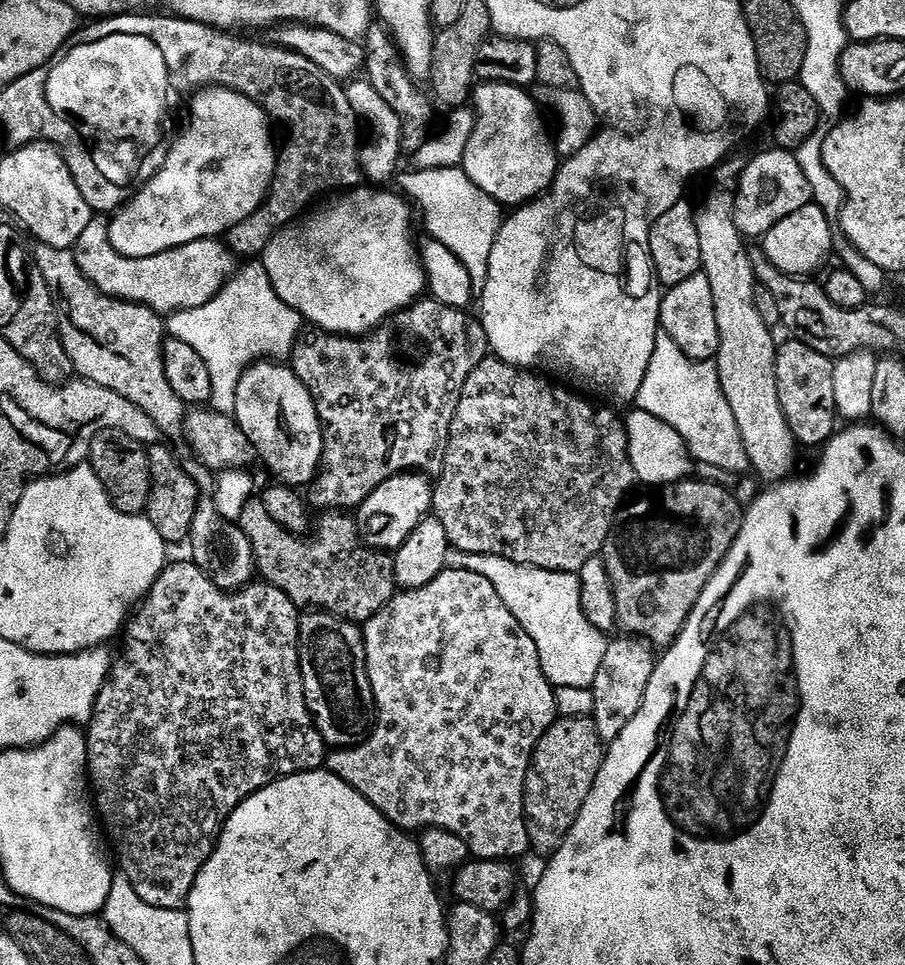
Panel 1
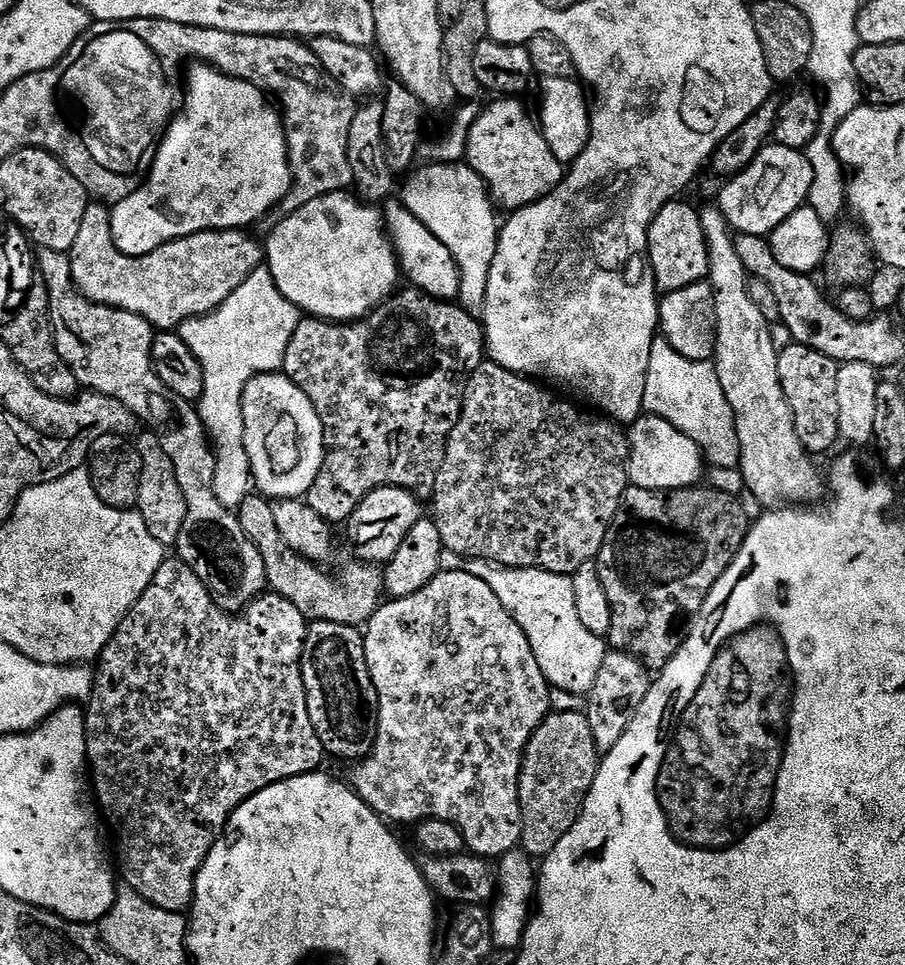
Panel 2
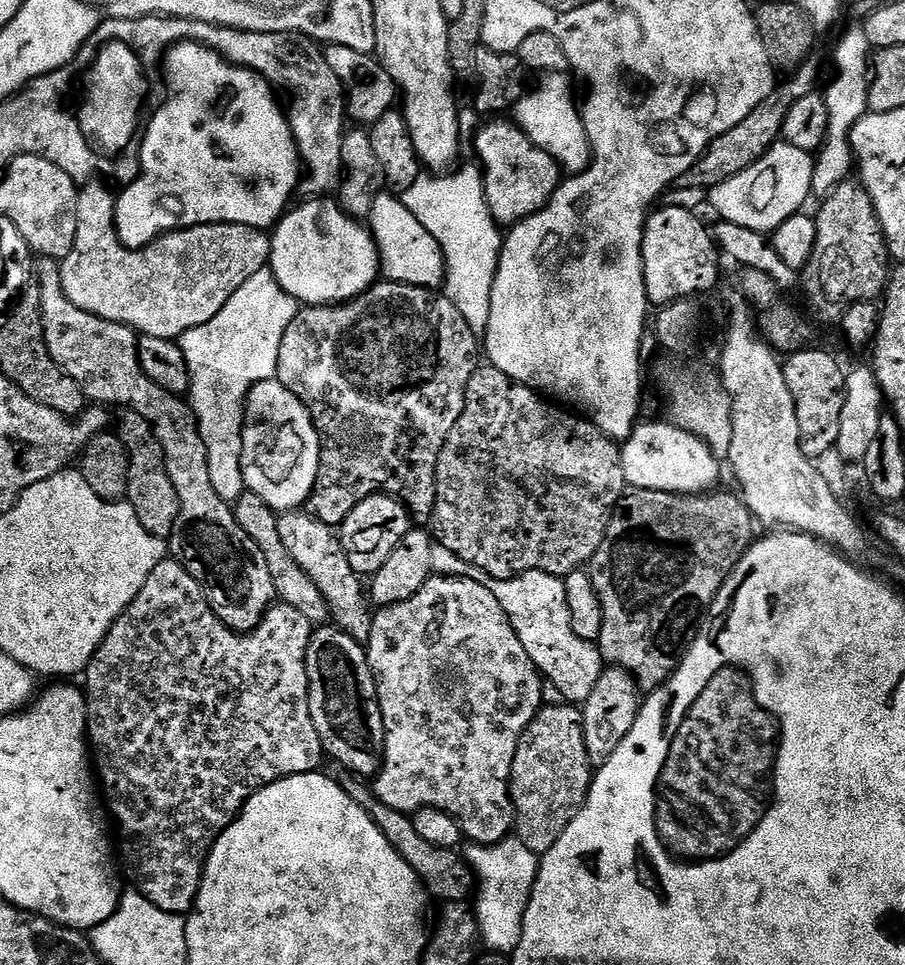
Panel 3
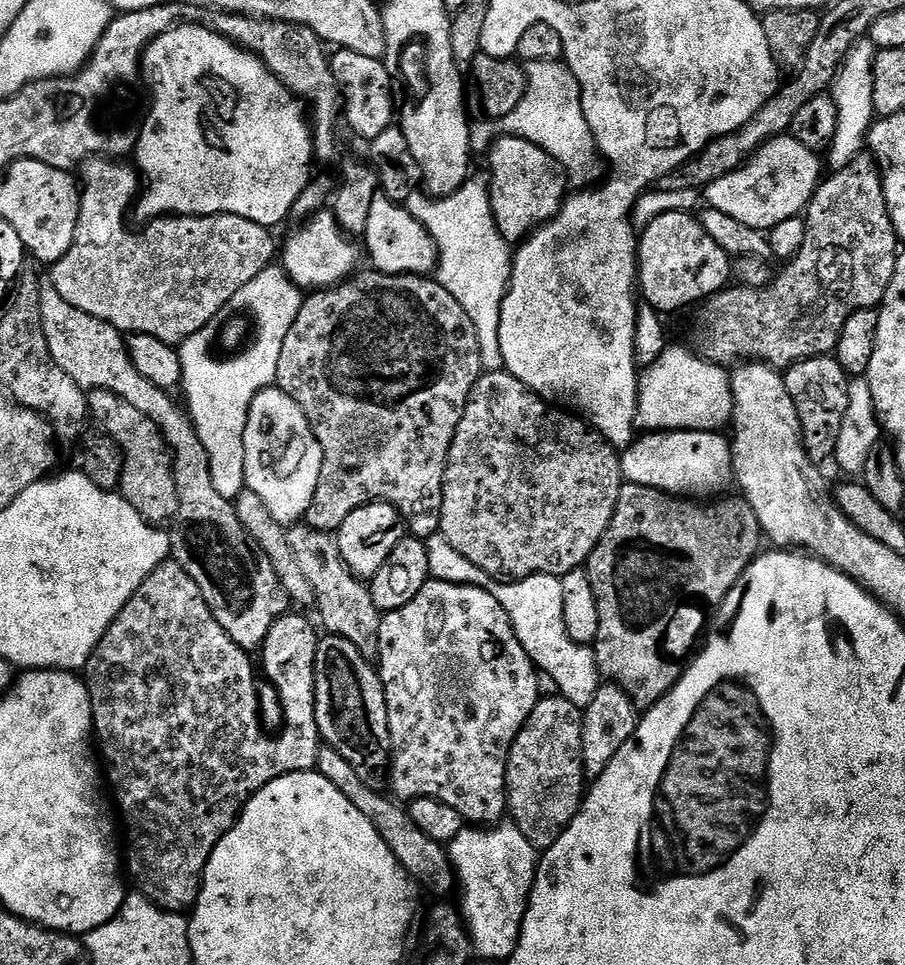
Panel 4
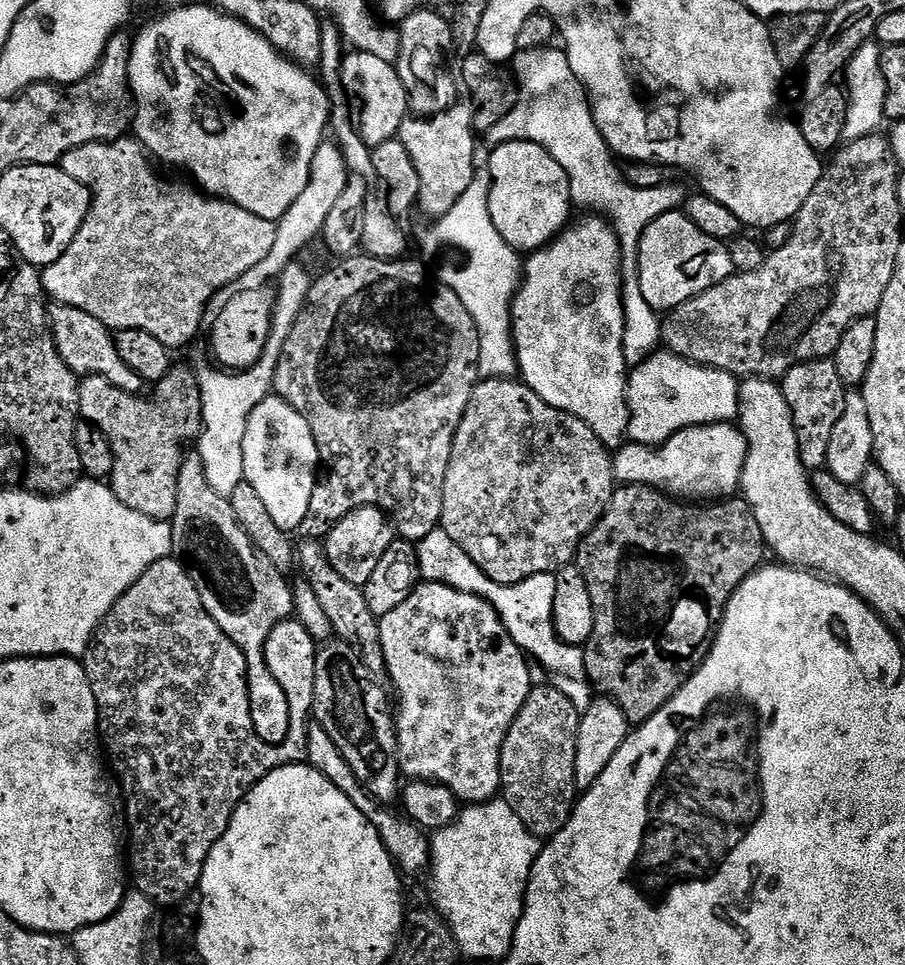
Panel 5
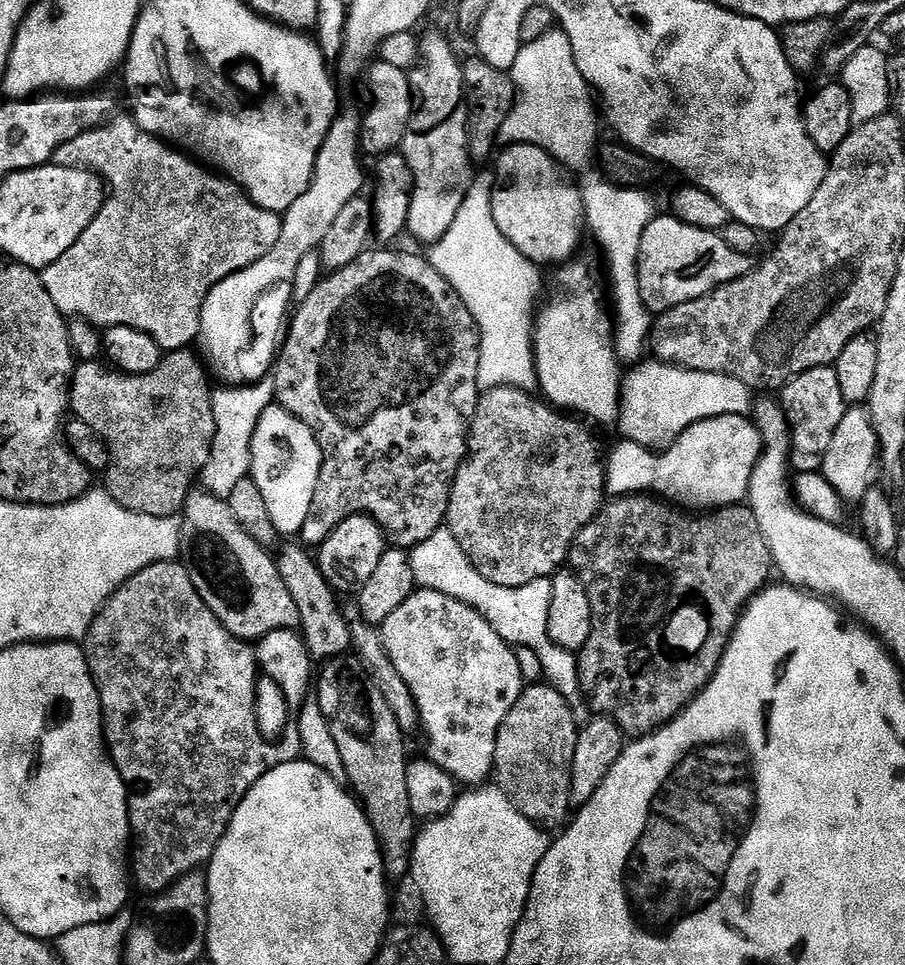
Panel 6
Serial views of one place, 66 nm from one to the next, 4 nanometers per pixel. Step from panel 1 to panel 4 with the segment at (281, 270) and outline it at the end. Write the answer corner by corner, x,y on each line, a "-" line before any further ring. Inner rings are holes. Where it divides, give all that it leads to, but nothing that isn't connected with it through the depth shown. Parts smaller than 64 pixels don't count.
321,210
315,216
307,217
304,224
288,241
282,244
282,267
291,280
295,282
301,290
319,290
321,288
332,288
335,284
342,284
357,271
362,252
356,249
357,241
349,233
340,228
340,223
336,221
336,213
332,210

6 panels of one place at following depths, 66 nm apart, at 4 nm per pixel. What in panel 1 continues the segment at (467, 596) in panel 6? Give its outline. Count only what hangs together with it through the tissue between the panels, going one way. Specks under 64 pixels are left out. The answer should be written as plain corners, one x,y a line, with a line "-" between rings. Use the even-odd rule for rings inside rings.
449,550
446,554
446,568
482,574
482,578
486,578
486,582
490,582
490,586
498,590
498,598
502,598
510,614
518,618
522,630
526,630
526,634
534,638
542,670
553,688
592,687
594,678
598,678
598,666
602,666
602,658
610,640
605,633
594,630
586,614
582,614
582,594
577,573
527,568
524,564
515,564
506,558
466,556
455,550

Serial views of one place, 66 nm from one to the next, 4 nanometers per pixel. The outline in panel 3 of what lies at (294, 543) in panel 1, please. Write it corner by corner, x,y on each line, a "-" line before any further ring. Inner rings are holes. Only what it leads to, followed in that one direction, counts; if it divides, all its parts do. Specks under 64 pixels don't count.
247,490
234,502
234,511
238,526
242,526
242,530
246,530
250,538
254,538
258,550
262,550
266,557
266,566
270,566
270,578
274,578
274,590
279,603
294,606
294,610
306,614
306,618
311,620
313,625
323,625
330,616
326,598
322,596
322,590
318,590
318,586
310,580
306,570
302,570
302,566
298,566
294,558
290,558
290,553
286,551
286,545
282,543
282,538
278,534
277,513
273,512
270,506
266,506
266,502
258,498
258,494

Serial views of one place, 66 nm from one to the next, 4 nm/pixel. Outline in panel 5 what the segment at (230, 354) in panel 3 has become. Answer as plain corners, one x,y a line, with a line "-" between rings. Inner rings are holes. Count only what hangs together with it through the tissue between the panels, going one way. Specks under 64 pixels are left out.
300,262
286,266
286,270
278,277
280,293
277,294
276,304
272,308
272,330
268,333
268,344
264,347
262,358
253,368
233,374
231,371
211,366
212,368
199,369
196,372
202,394
204,419
204,430
198,437
198,451
202,464
206,466
206,480
210,482
210,486
214,486
214,490
218,490
218,494
232,496
235,488
245,479
242,442
246,438
246,422
254,406
258,406
273,391
272,383
282,346
286,346
286,338
290,338
290,330
298,314
302,314
306,306
313,279
313,273
308,273

